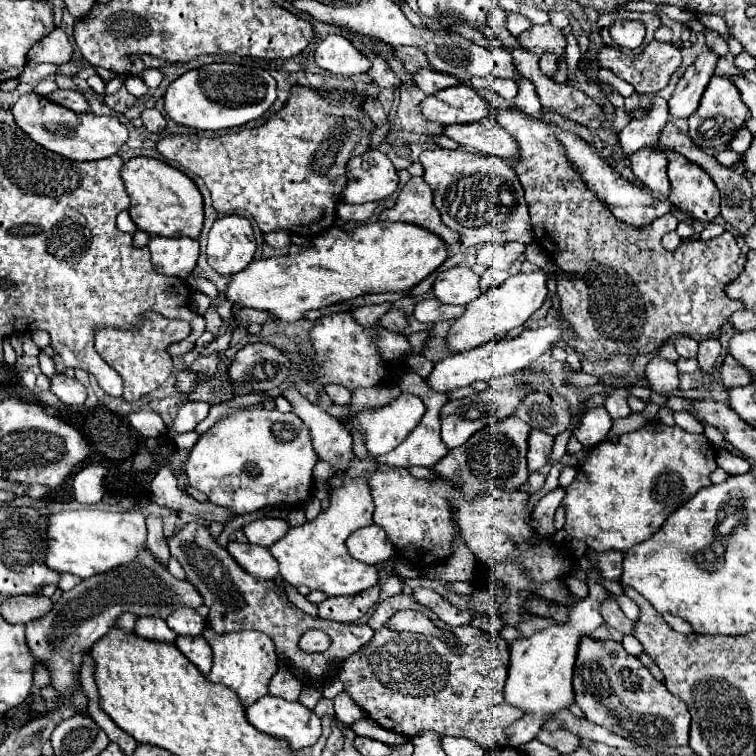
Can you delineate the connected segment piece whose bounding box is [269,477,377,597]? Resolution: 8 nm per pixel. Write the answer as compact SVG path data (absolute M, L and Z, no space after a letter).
M347 477L345 483L329 495L329 507L325 511L301 527L291 527L281 541L269 547L271 555L279 561L279 575L293 587L305 585L311 591L325 593L327 597L355 597L357 593L363 593L377 581L377 569L353 559L345 547L345 541L353 531L371 525L372 517L369 477Z

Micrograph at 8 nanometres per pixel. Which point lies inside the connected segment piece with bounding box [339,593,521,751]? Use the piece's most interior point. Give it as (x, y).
(408, 683)

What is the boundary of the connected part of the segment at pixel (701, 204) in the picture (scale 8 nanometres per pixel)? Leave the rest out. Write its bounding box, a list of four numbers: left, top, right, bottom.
[667,151,719,223]

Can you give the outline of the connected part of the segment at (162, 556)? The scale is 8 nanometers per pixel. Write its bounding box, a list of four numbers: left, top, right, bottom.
[147,515,171,565]

